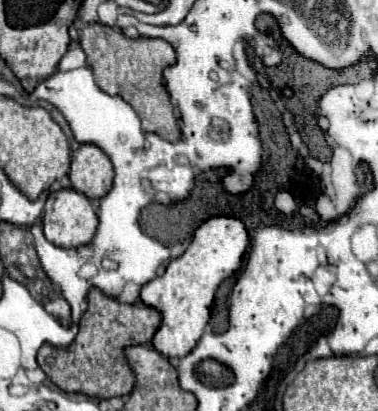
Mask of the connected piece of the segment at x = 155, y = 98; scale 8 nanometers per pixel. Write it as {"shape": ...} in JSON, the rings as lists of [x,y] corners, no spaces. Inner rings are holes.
{"shape":[[[90,23],[80,31],[80,45],[88,57],[98,87],[104,93],[120,95],[126,103],[130,103],[132,109],[138,113],[144,131],[152,131],[172,143],[180,139],[182,133],[174,115],[174,107],[170,103],[170,95],[164,89],[164,79],[162,79],[162,71],[168,65],[174,65],[176,61],[176,53],[170,43],[162,39],[146,39],[146,37],[128,39],[122,31],[114,27],[102,23]]]}

